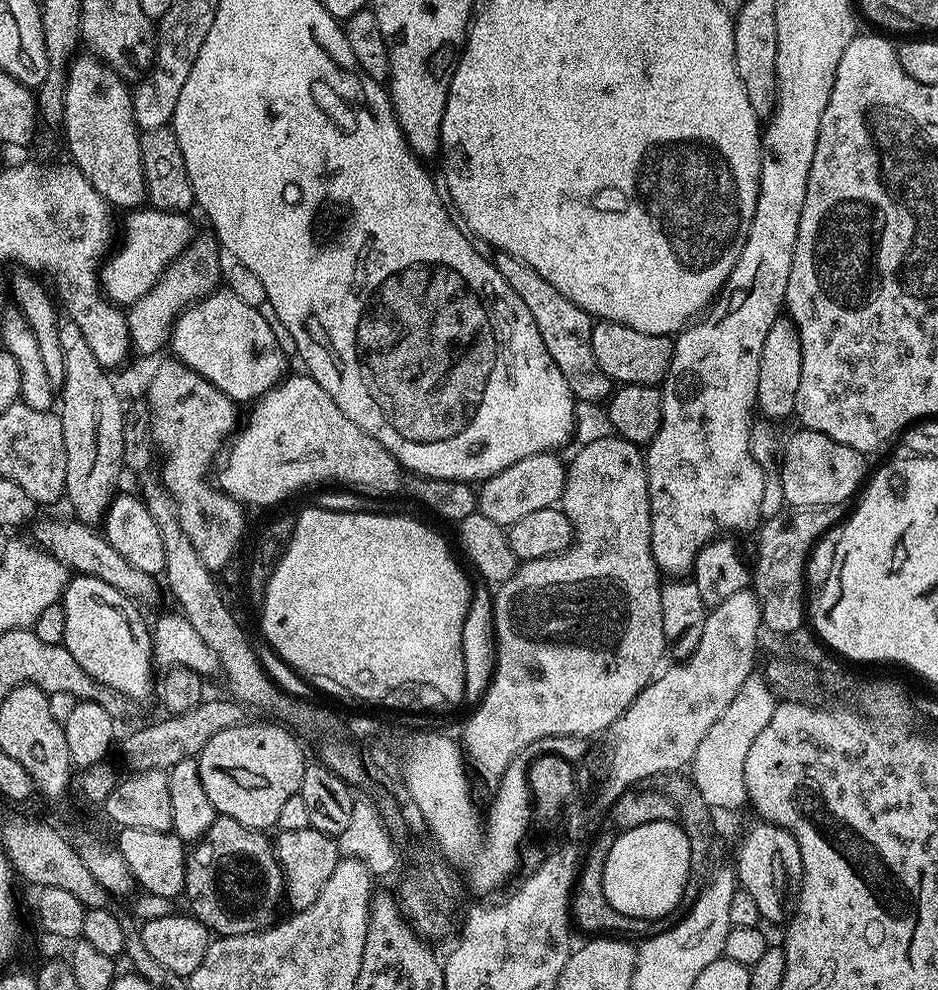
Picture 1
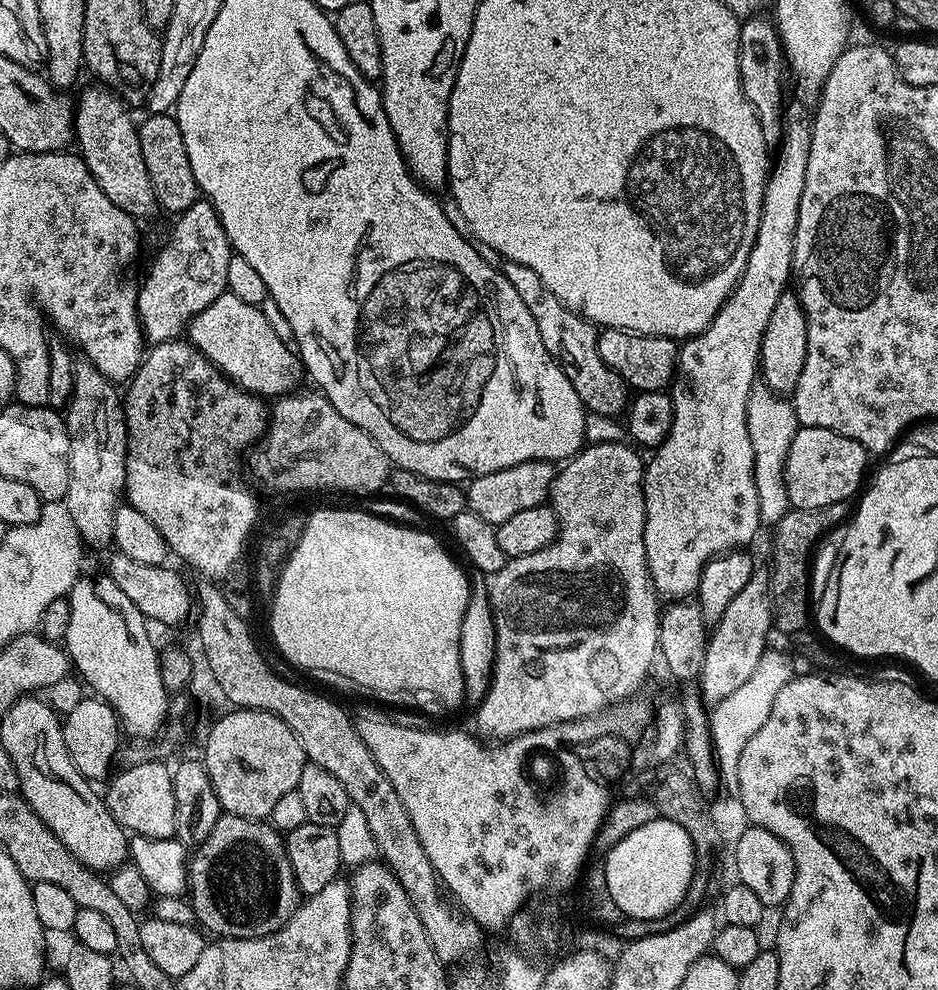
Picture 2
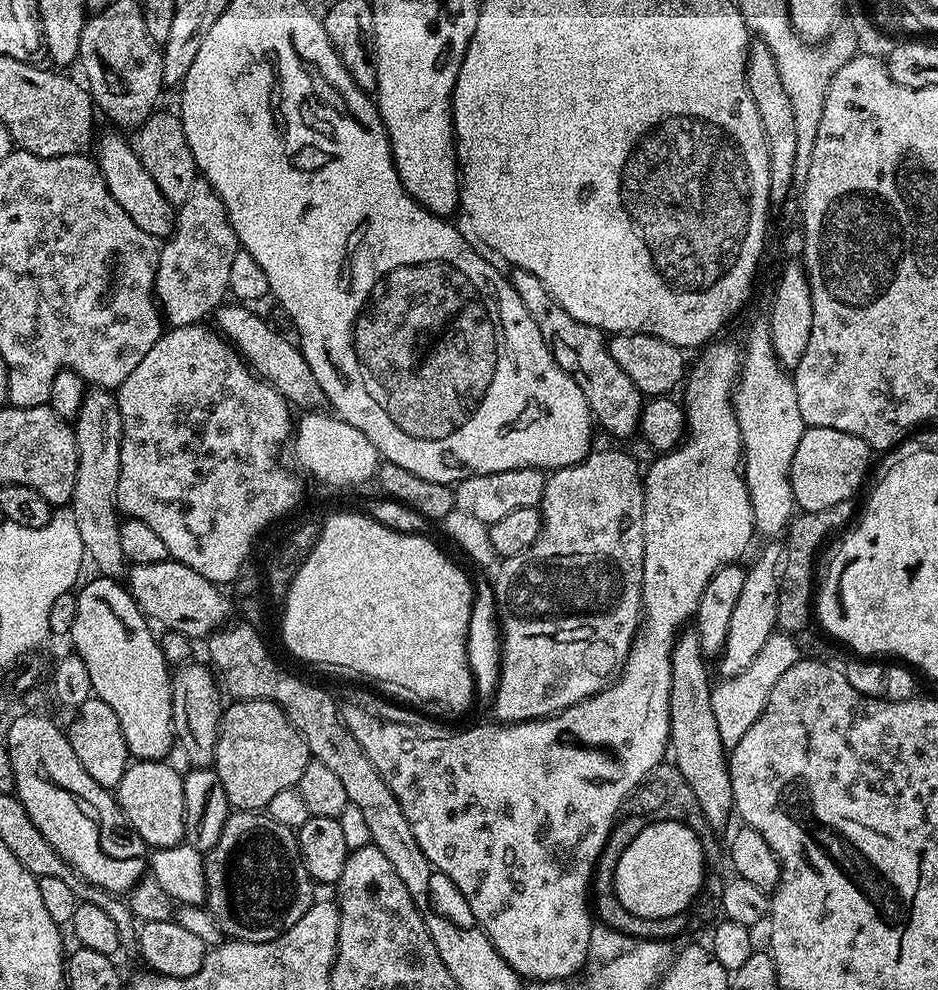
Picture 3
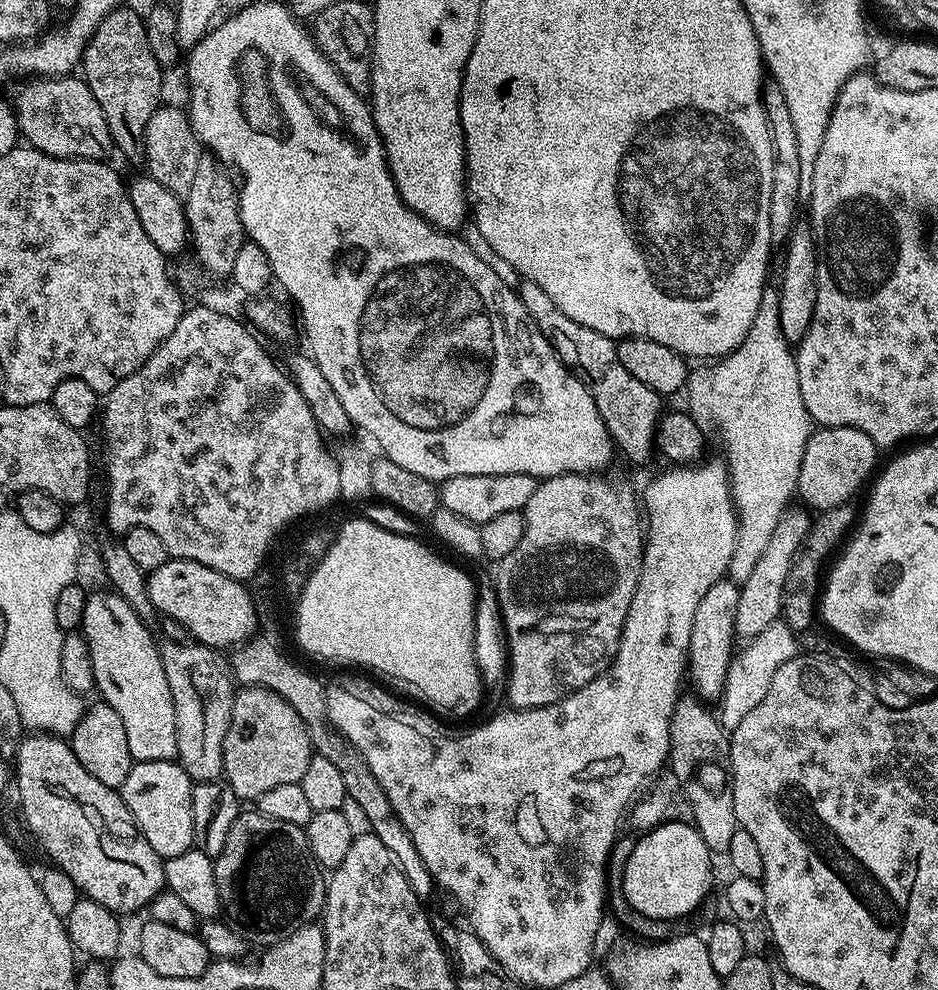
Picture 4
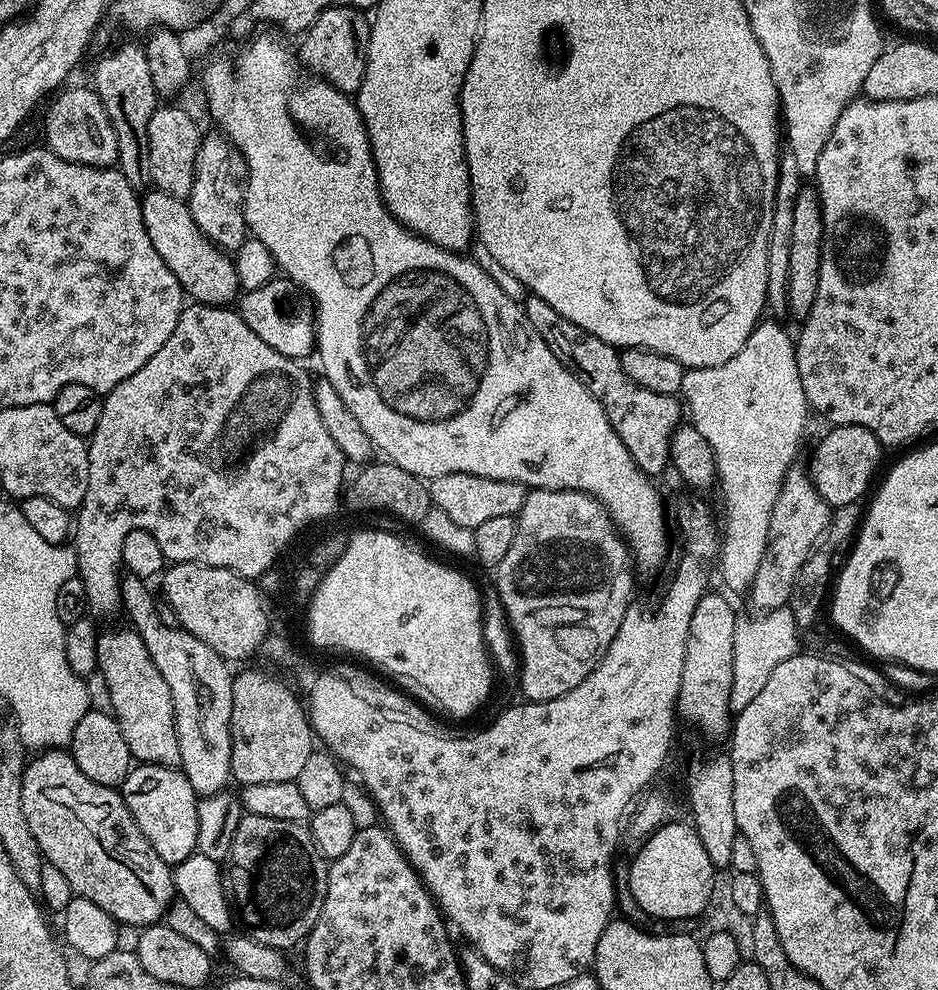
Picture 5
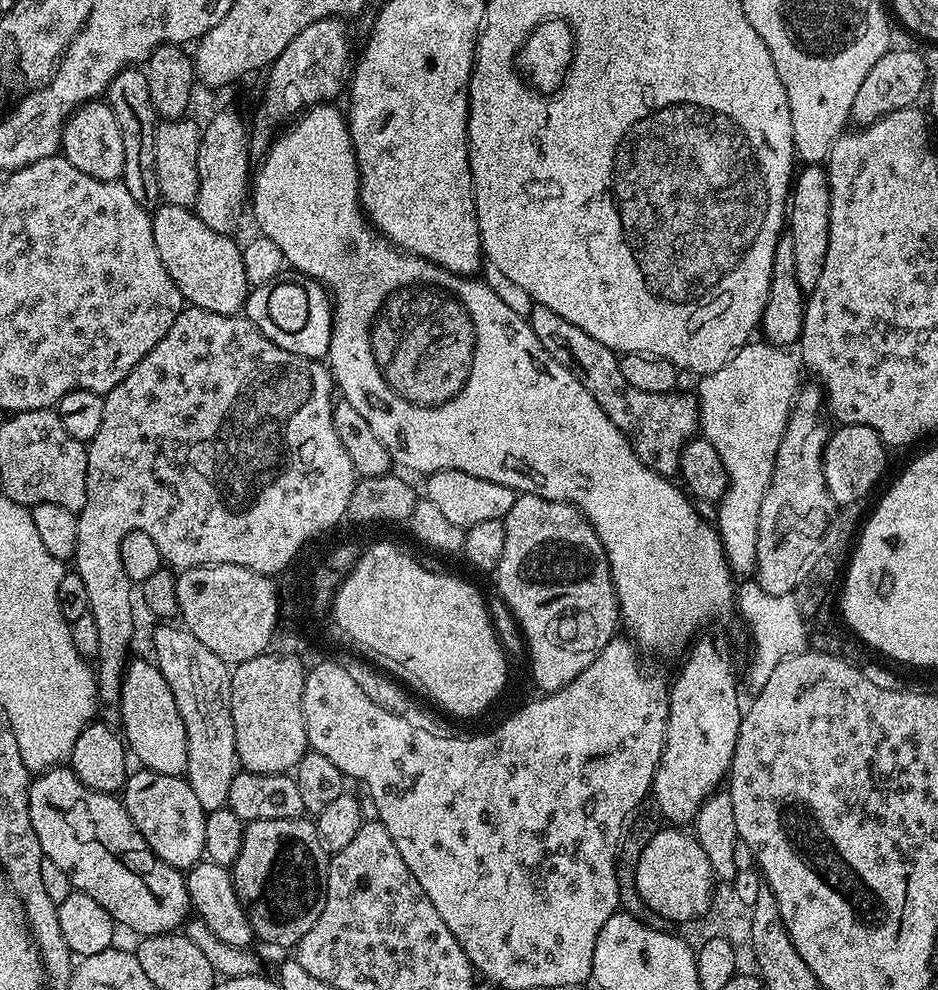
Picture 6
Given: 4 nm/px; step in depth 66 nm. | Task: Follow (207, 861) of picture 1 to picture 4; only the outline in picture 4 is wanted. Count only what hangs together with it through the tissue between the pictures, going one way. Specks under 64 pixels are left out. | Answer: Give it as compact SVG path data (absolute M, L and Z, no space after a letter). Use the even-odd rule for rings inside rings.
M259 810L241 811L234 826L230 826L222 854L214 858L212 869L226 922L245 942L253 940L259 946L277 944L305 924L313 923L323 913L326 876L310 850L307 831L294 826L294 822L270 818Z

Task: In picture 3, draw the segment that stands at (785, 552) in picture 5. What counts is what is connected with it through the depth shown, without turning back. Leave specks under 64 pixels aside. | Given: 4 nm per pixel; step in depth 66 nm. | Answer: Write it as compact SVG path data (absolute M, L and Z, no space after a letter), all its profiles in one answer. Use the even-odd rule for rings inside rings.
M772 542L746 571L746 582L742 585L742 594L738 594L738 606L734 606L734 614L730 618L730 634L726 634L724 651L718 657L720 676L731 678L742 674L750 662L758 656L758 650L777 631L776 611L778 610L778 594L782 575L782 548L779 543Z

